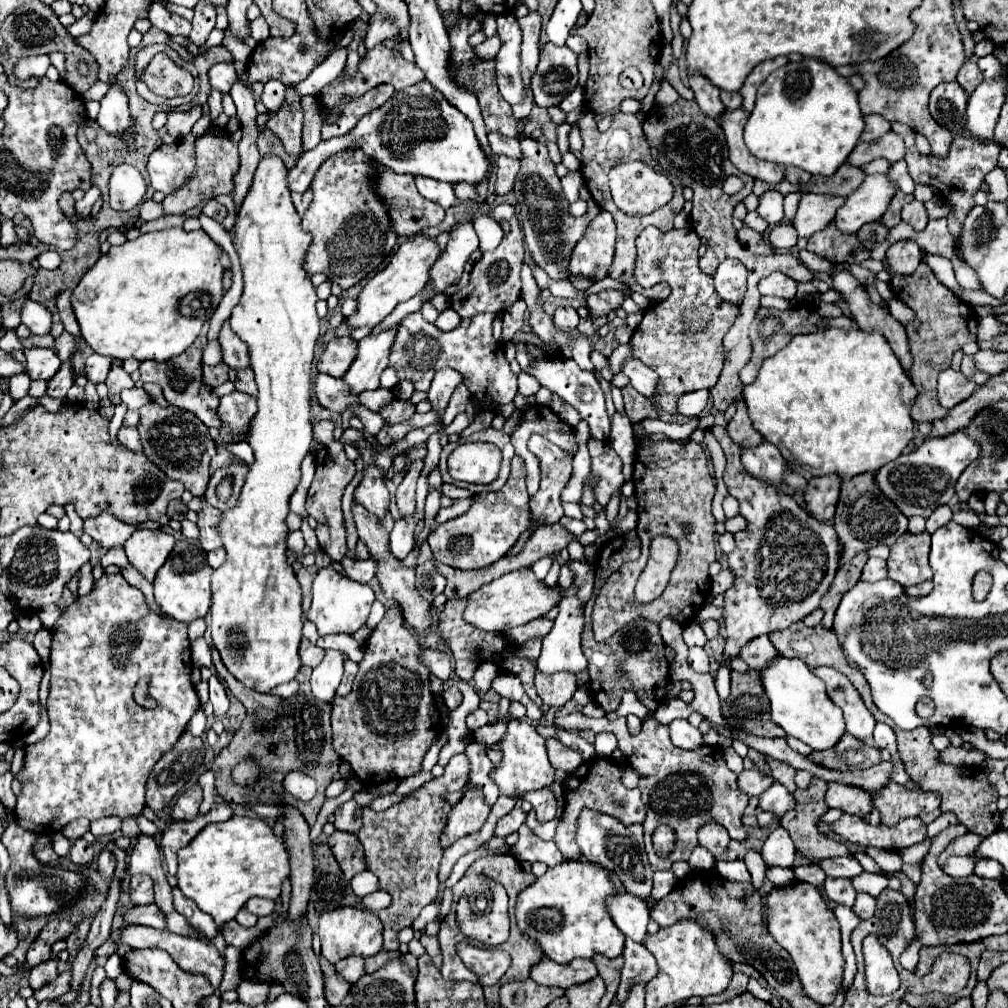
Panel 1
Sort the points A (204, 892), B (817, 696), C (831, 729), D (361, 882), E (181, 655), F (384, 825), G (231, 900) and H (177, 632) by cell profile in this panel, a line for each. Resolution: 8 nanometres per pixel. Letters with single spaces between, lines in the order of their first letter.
A G
B C
D
E H
F

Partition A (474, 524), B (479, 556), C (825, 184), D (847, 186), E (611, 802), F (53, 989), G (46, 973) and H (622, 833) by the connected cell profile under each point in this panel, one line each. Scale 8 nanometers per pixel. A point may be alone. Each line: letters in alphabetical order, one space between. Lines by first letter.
A B
C D
E
F
G
H

